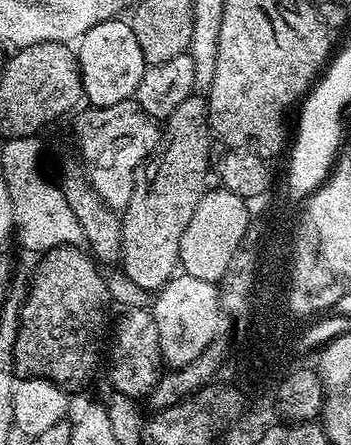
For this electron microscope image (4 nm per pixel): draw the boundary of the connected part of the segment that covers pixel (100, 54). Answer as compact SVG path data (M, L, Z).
M119 17L102 20L102 24L94 24L94 28L90 28L78 39L75 52L80 65L84 98L89 107L122 104L135 95L146 63L142 48L134 37L131 21Z

